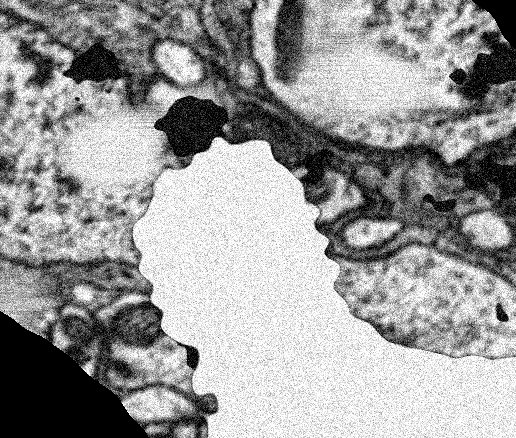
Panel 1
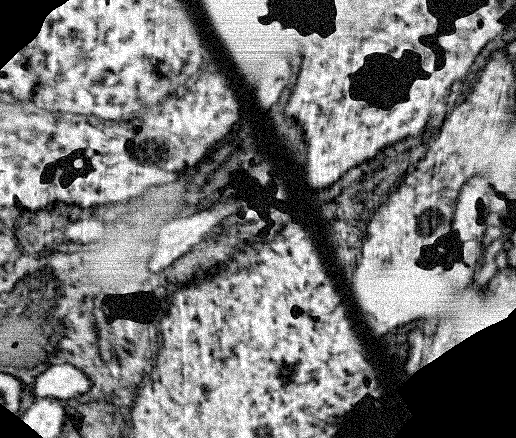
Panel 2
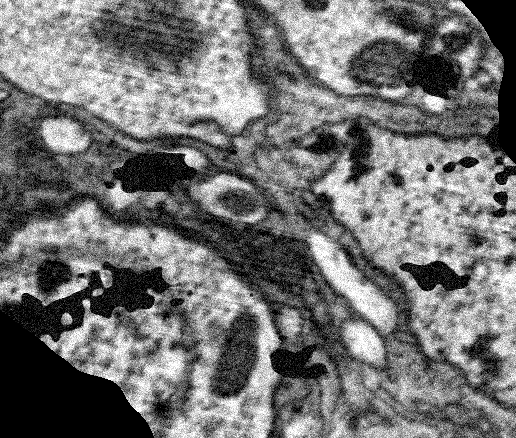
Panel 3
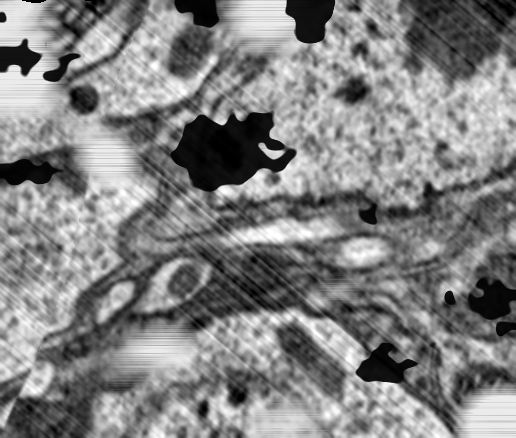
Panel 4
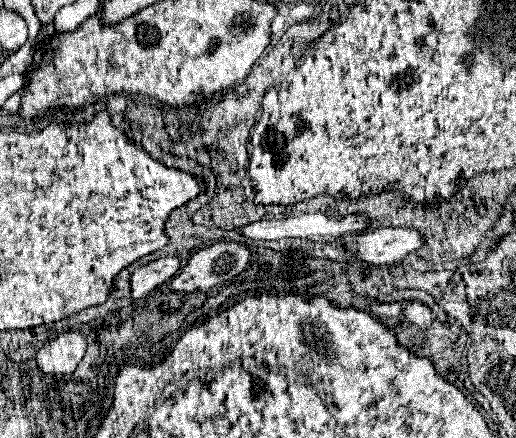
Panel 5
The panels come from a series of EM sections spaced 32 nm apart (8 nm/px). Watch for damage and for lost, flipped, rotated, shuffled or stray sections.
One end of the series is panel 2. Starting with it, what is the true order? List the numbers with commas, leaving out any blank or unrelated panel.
2, 5, 4, 1, 3

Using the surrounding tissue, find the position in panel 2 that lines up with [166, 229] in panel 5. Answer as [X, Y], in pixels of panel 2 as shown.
[292, 132]

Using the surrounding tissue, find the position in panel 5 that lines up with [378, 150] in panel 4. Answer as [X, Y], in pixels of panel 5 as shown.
[418, 137]

